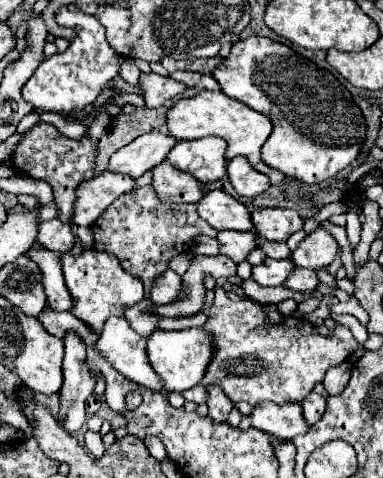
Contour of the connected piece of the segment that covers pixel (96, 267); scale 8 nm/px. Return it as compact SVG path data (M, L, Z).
M84 250L82 254L72 256L70 252L66 252L62 256L62 268L68 292L74 302L70 312L96 334L98 330L102 330L102 322L106 322L106 318L122 316L128 306L134 306L144 298L142 282L138 282L138 278L132 278L132 274L126 274L118 258L114 258L112 254Z

